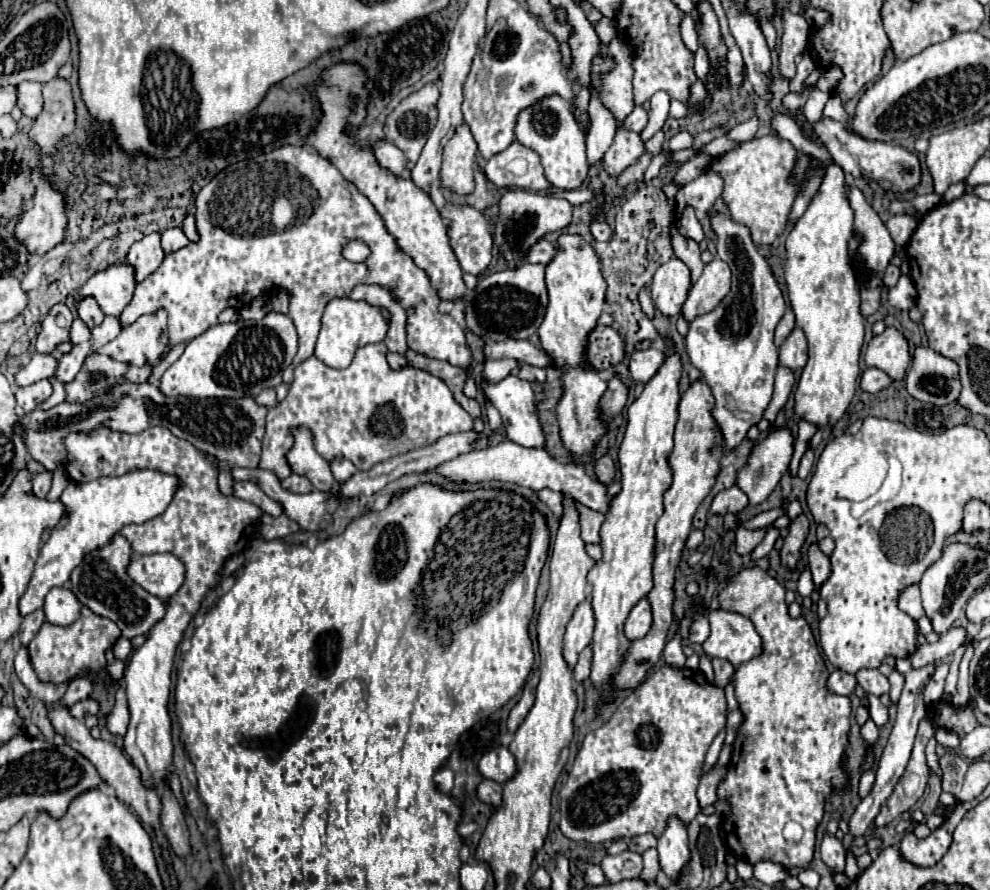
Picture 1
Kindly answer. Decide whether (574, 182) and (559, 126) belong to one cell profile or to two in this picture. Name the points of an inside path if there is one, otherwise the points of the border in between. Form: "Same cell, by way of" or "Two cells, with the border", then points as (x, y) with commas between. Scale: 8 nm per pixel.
Same cell, by way of (571, 145)

